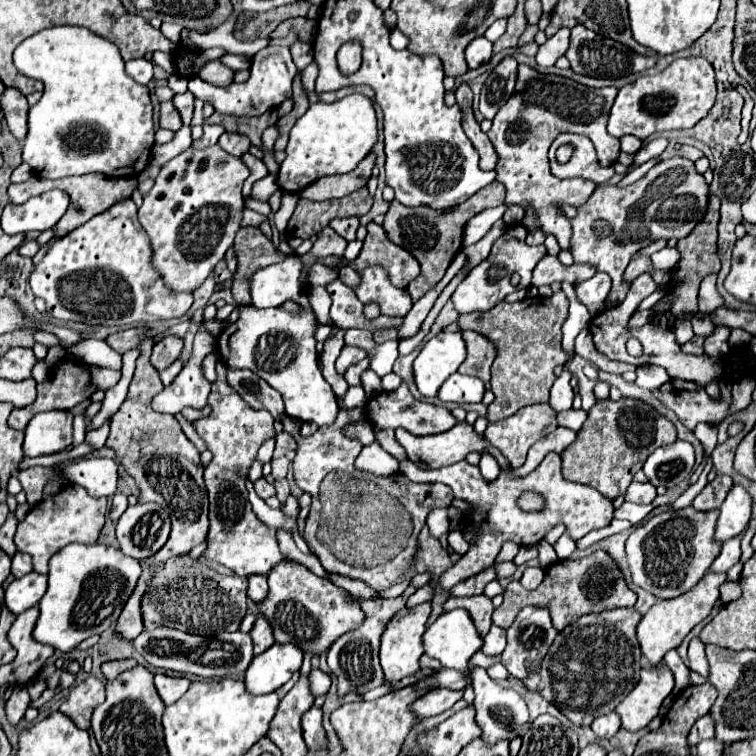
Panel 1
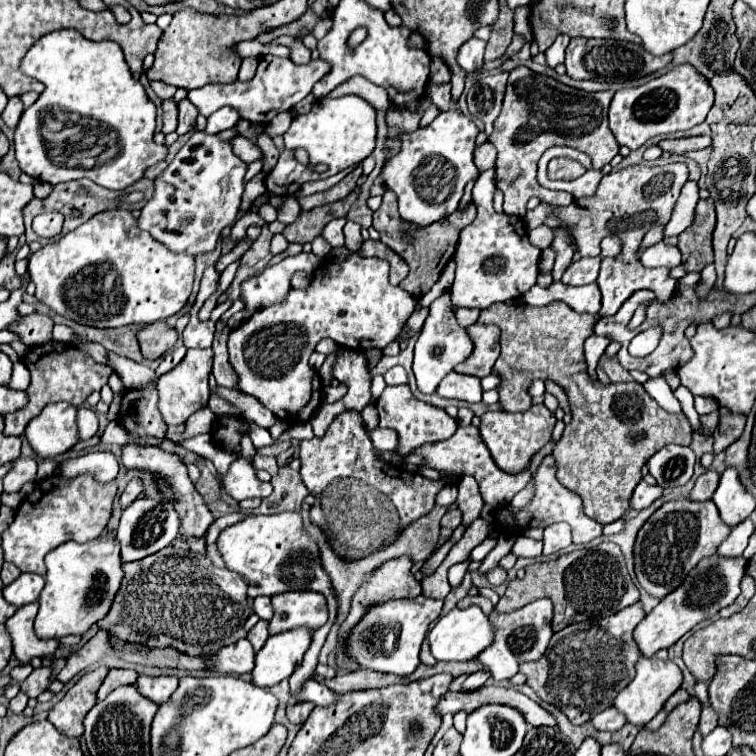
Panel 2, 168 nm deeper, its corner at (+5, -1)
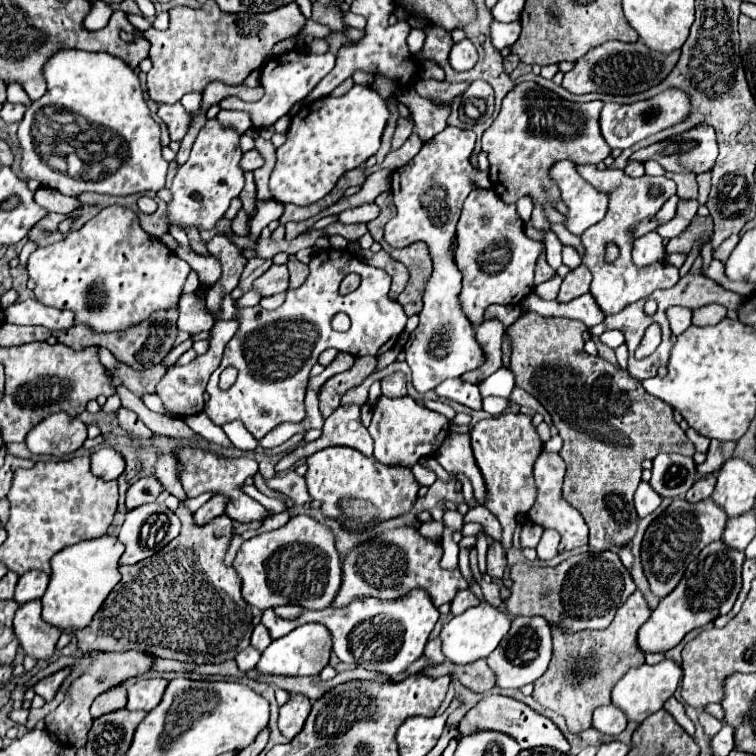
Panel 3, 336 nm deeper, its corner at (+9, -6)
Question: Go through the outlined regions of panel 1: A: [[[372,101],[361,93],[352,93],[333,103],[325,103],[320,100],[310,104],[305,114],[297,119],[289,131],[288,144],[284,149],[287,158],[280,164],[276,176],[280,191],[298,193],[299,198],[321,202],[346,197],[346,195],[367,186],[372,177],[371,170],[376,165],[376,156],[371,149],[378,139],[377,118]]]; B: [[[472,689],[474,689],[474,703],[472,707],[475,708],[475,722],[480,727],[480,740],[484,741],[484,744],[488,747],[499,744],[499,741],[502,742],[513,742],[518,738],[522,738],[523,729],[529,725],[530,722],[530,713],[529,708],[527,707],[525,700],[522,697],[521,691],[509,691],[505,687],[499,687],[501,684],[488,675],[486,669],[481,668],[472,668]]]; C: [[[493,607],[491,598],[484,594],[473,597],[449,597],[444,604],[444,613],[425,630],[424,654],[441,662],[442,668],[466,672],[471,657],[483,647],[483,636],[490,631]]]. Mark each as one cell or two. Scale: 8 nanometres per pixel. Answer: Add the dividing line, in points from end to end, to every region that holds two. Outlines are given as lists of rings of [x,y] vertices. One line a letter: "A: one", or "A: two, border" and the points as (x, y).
A: two, border (371, 153), (369, 152), (348, 172), (323, 176), (311, 182), (298, 194)
B: one
C: two, border (444, 612), (456, 607), (463, 608), (482, 636)

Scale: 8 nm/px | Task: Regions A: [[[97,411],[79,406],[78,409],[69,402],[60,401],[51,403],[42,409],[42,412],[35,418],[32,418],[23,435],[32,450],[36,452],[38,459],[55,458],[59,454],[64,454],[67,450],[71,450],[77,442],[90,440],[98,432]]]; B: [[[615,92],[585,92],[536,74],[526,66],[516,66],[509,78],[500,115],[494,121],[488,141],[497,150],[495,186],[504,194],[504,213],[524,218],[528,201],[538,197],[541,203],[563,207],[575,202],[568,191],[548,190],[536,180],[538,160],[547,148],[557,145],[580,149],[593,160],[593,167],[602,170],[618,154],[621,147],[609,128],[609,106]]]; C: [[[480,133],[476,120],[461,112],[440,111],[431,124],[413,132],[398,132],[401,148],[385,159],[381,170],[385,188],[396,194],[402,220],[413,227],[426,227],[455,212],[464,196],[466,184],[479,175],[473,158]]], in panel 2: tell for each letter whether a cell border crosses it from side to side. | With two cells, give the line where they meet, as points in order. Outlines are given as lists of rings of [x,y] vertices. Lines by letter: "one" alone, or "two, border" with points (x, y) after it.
A: two, border (77, 409), (75, 424), (79, 441)
B: one
C: one

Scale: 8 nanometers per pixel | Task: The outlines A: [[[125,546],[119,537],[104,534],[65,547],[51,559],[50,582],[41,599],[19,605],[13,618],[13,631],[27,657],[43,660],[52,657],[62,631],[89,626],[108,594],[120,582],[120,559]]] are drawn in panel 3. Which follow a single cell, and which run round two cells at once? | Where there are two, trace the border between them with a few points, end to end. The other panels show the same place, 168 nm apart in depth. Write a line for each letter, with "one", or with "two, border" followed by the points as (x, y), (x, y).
A: two, border (41, 599), (41, 617), (49, 624), (62, 630)

